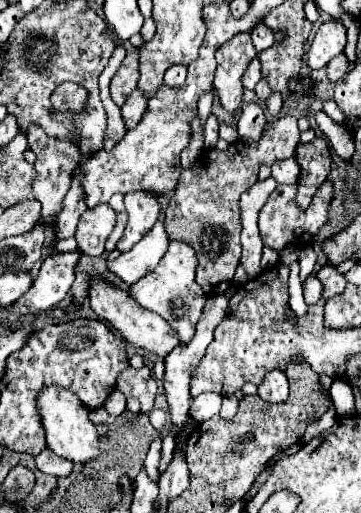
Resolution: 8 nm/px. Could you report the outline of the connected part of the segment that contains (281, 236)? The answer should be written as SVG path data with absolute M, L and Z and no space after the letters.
M325 182L319 192L315 194L311 206L303 212L297 208L295 204L295 186L287 186L287 184L277 184L277 190L271 192L267 204L261 208L259 212L259 230L261 230L261 238L263 238L263 244L273 248L273 250L281 250L285 244L295 244L299 246L301 244L301 234L303 232L311 232L313 236L317 234L317 230L325 224L327 220L327 206L329 206L329 200L333 196L333 188L331 188L331 182Z

